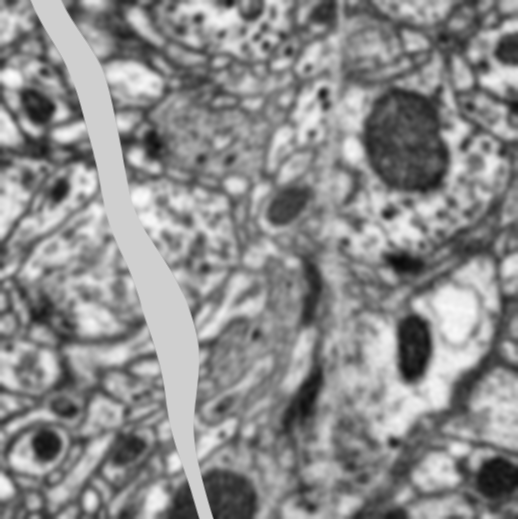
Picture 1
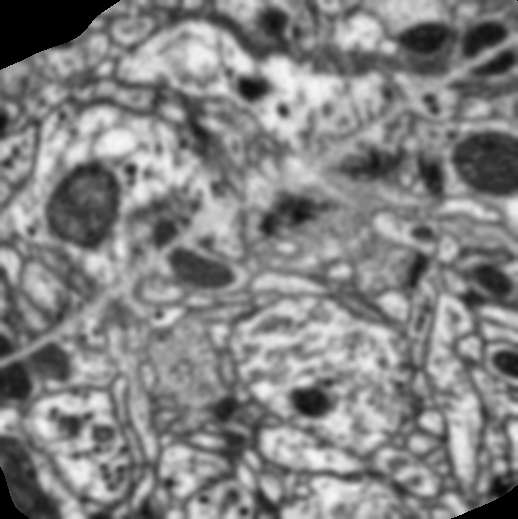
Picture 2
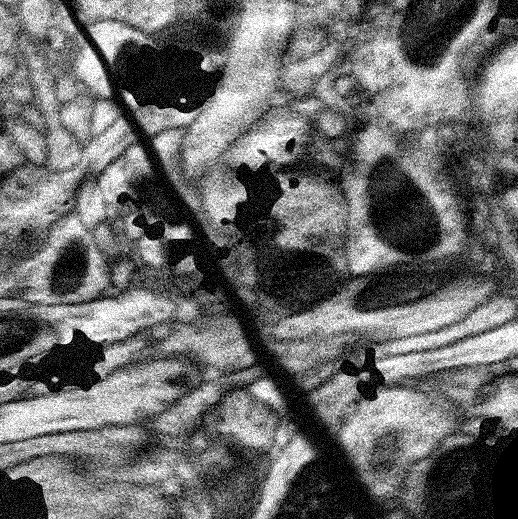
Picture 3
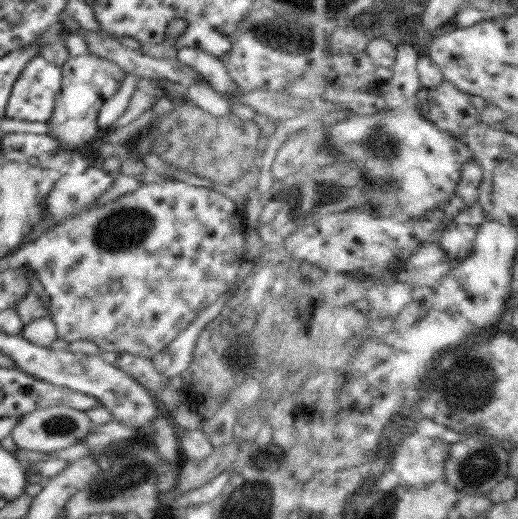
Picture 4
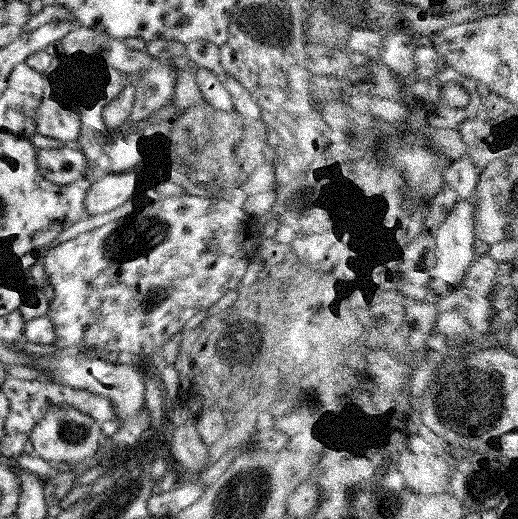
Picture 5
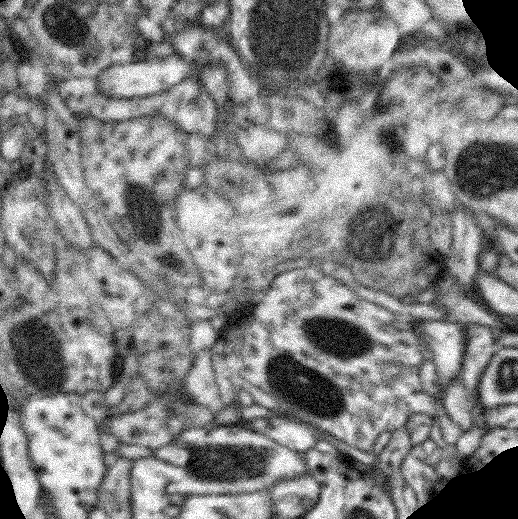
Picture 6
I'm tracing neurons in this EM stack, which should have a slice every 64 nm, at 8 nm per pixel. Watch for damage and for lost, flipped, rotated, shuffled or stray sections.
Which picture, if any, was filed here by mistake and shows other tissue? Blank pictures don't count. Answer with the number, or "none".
3

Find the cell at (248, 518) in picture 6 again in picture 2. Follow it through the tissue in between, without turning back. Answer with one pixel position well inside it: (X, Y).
(225, 505)

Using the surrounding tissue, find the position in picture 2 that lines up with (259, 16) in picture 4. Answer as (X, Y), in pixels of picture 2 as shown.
(53, 391)

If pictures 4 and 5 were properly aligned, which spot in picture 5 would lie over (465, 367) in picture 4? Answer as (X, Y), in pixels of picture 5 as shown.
(463, 387)

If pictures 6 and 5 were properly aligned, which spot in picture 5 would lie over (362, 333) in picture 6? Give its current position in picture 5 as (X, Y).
(151, 313)

